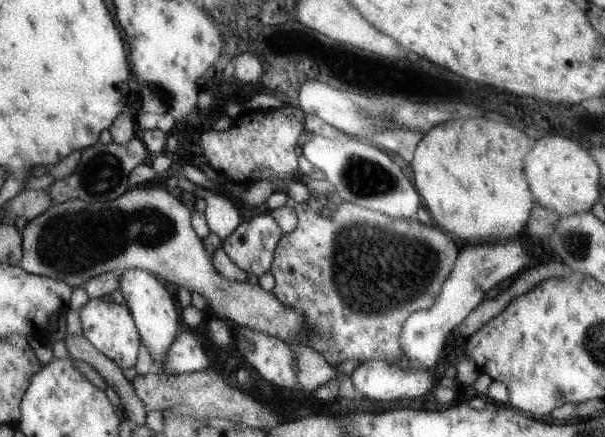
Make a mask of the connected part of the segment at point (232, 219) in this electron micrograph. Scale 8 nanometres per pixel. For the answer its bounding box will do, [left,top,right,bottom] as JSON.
[202,191,240,241]

